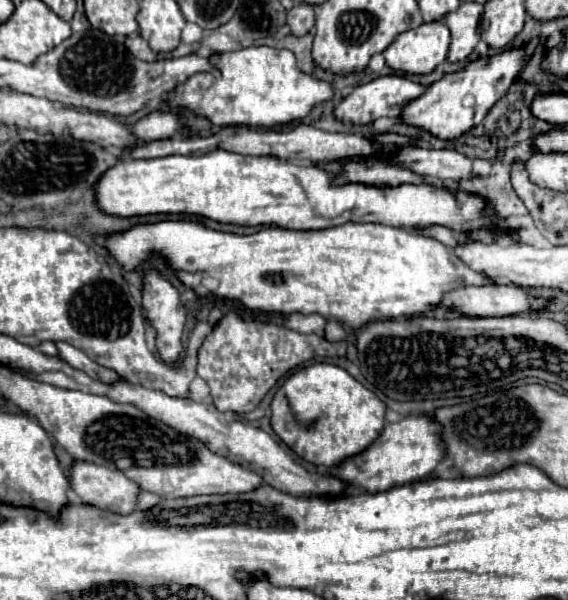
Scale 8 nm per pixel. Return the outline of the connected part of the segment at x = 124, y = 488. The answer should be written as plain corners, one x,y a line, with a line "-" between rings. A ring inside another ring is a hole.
75,462
71,468
71,488
85,504
115,514
135,512
141,492
139,484
123,476
123,472
91,462

